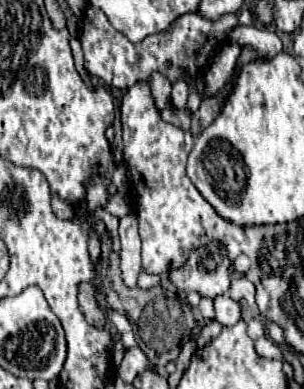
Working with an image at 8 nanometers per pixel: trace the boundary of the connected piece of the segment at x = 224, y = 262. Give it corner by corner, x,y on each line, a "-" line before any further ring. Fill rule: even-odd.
209,242
203,248
191,250
189,258
177,270
169,270
169,280
175,288
189,292
195,290
201,296
215,298
225,294
231,284
229,256
221,242

